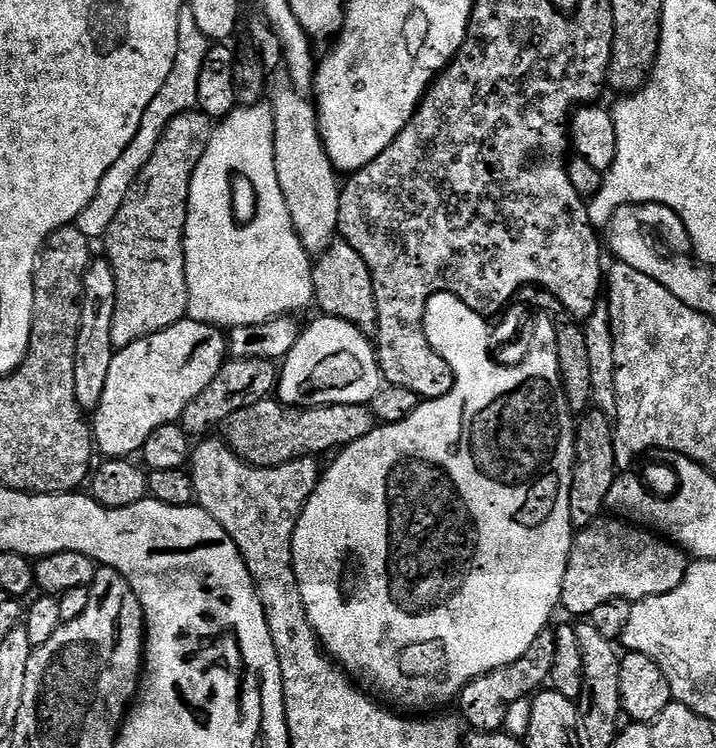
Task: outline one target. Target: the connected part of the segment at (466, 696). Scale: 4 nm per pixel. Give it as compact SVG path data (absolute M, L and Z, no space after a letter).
M544 629L521 659L472 680L463 689L458 697L458 705L460 704L465 716L463 719L466 722L468 720L469 724L472 725L469 727L475 731L485 732L497 732L503 729L509 706L516 703L522 696L526 698L533 695L549 681L552 662L554 662L554 652L556 652L555 636L553 629Z

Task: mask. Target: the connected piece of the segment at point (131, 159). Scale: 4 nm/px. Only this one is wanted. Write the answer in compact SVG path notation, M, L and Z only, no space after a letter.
M185 6L180 11L178 18L178 54L174 54L174 66L171 68L166 82L162 82L162 90L158 90L158 94L154 94L154 102L150 102L150 106L146 106L146 114L142 114L138 134L134 134L130 146L126 146L126 150L122 150L118 162L114 162L114 166L110 166L110 170L106 170L106 174L102 174L102 182L98 182L98 191L94 193L94 198L90 198L90 206L86 206L86 210L82 210L82 214L78 214L78 218L74 222L74 227L82 230L82 234L86 234L88 241L100 242L108 235L110 222L114 222L114 218L118 218L118 210L122 210L122 202L126 202L126 194L130 194L130 190L136 179L142 174L146 162L150 162L170 121L178 118L178 114L191 112L197 107L198 77L202 74L202 62L206 62L209 47L209 38L206 34L202 34L202 30L198 26L198 18L194 18L194 10L191 6Z

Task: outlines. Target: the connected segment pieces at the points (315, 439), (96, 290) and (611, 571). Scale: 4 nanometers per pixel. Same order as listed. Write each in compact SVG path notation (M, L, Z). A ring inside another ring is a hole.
M269 398L230 414L222 426L222 436L239 460L255 468L277 468L294 460L320 458L323 452L343 450L358 438L366 438L378 421L366 404L327 404L321 408L302 408Z
M106 258L93 259L88 265L88 273L84 275L84 297L80 299L82 318L76 339L76 353L74 354L74 394L78 398L81 409L85 413L95 413L102 398L102 390L106 390L106 378L110 374L110 362L116 356L118 349L114 346L112 331L114 330L114 310L118 302L118 286L114 278L112 263Z
M601 518L590 526L579 529L572 541L568 565L564 571L560 602L563 611L568 611L572 616L580 616L576 618L591 617L592 612L598 610L598 606L602 606L611 600L635 602L645 600L647 596L666 594L677 588L682 582L682 578L688 573L689 557L677 545L645 530L643 527L633 526L620 518L612 519L616 520Z

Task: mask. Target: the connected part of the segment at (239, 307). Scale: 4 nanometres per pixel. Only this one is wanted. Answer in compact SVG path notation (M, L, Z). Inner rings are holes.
M257 102L247 106L237 106L228 116L219 121L212 129L212 137L208 139L206 150L198 162L198 166L192 175L192 181L188 187L188 213L186 214L186 226L184 227L184 269L186 270L186 282L188 283L188 315L187 319L197 320L203 324L215 324L221 330L231 330L238 327L254 326L255 324L266 323L276 317L287 317L289 314L297 314L314 300L312 290L312 266L310 252L304 246L301 235L296 231L295 222L291 220L290 210L287 209L286 199L283 198L282 188L275 172L275 118L272 113L271 103ZM232 176L242 180L246 176L252 176L256 180L256 192L260 192L260 208L264 208L264 216L255 216L256 224L252 228L232 228L234 211L234 181Z

